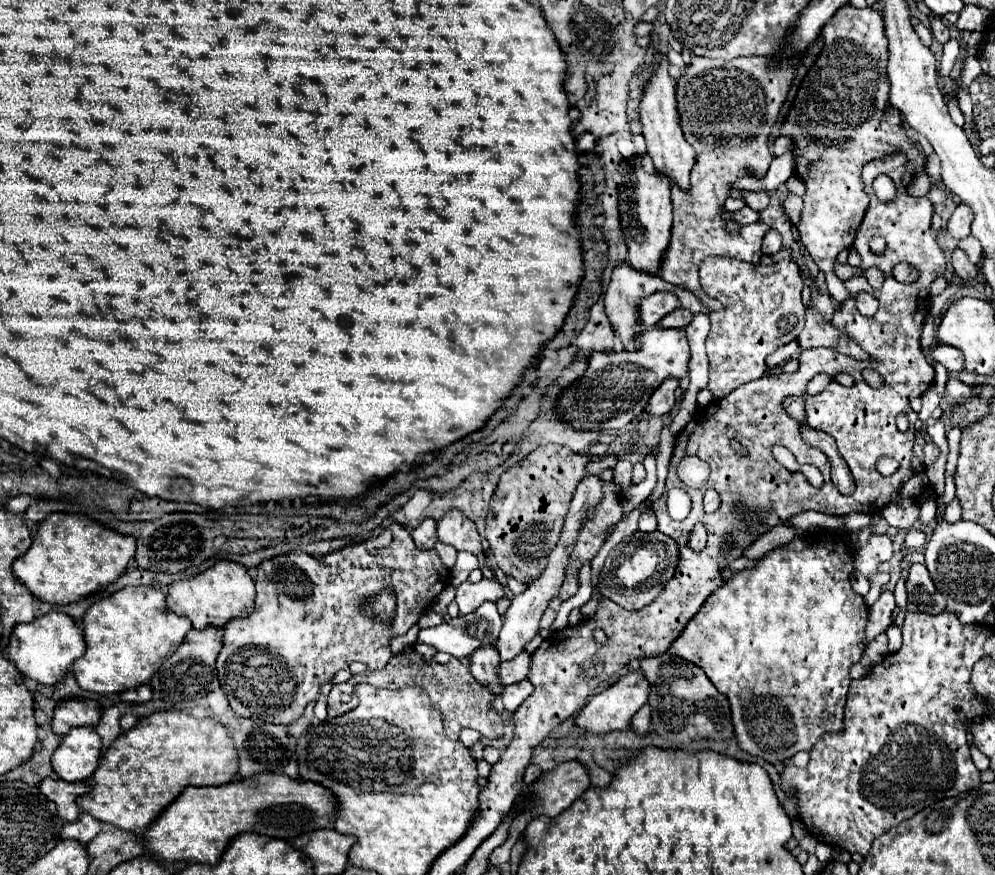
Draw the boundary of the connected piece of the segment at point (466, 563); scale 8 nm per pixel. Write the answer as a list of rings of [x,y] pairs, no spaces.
[[[459,552],[457,554],[457,562],[455,562],[453,570],[451,570],[451,582],[449,584],[459,586],[461,582],[467,580],[471,570],[475,570],[475,568],[479,568],[479,560],[469,552]]]

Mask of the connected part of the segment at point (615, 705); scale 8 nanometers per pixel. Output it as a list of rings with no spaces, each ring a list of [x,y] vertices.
[[[629,672],[623,678],[619,678],[613,686],[609,686],[607,690],[595,694],[589,700],[589,704],[581,710],[575,724],[585,728],[587,732],[595,732],[595,734],[625,730],[631,724],[631,718],[635,716],[635,712],[649,700],[649,694],[651,694],[651,684],[643,676],[643,672]]]

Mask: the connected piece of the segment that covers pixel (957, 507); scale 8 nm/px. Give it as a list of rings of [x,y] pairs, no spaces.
[[[955,497],[945,509],[945,518],[948,522],[957,522],[961,519],[962,509],[959,500]]]

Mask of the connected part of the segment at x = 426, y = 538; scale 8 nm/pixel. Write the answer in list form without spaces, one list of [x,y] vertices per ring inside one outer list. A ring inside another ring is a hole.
[[[425,518],[417,528],[413,528],[411,536],[413,536],[417,548],[421,548],[421,550],[431,550],[433,544],[437,542],[435,520],[433,520],[433,518]]]

